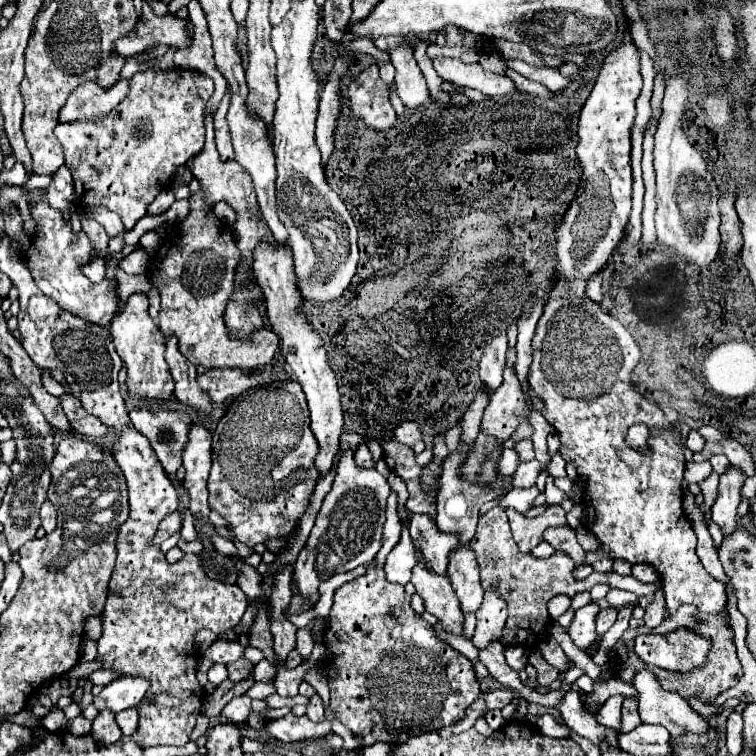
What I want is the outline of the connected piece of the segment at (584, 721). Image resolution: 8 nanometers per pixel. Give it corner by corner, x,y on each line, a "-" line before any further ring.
566,692
562,704
560,704
560,714
564,718
564,722
580,736
588,738
592,744
600,744
600,742
608,742
610,746
618,748
618,738
612,728
606,728
602,726
598,720
596,720
596,710
590,712
582,706
580,702
580,694
578,692

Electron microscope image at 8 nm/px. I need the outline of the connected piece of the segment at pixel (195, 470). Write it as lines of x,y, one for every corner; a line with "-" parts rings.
194,424
190,428
188,444
184,450
184,486
188,488
190,494
190,510
192,514
202,514
202,518
208,518
208,474
212,466
212,432
202,426

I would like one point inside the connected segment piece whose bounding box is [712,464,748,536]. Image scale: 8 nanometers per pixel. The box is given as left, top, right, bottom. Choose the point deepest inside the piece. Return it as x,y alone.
724,510

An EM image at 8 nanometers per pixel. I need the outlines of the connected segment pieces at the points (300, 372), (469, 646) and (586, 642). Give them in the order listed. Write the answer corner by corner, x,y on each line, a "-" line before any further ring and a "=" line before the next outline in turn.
262,240
262,244
256,246
252,270
256,274
258,286
264,292
264,298
266,298
270,328
280,336
284,358
290,364
296,380
304,388
308,408
310,408
310,418
312,418
310,428
320,444
320,452
316,456
316,468
320,470
320,474
326,474
332,468
334,454
338,452
338,446
340,446
340,434
342,434
342,426
344,426
342,406
340,406
340,394
338,394
338,384
336,384
334,372
328,366
324,342
312,330
310,322
300,314
300,292
298,292
296,278
292,272
292,248
284,242
270,244
268,240
=
440,621
436,623
434,628
438,636
447,642
451,647
458,650
473,663
478,661
478,649
472,644
470,639
450,635
444,631
=
588,602
586,606
578,608
574,614
574,620
568,628
570,638
574,640
574,644
578,648
586,648
596,640
596,632
594,632
594,622
596,622
596,614
600,612
600,606
594,602

